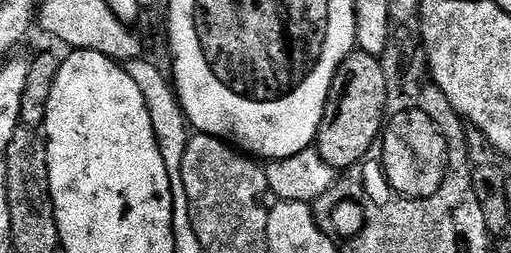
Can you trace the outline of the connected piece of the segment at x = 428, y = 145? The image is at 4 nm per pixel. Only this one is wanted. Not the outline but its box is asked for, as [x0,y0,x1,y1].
[380,110,452,199]

